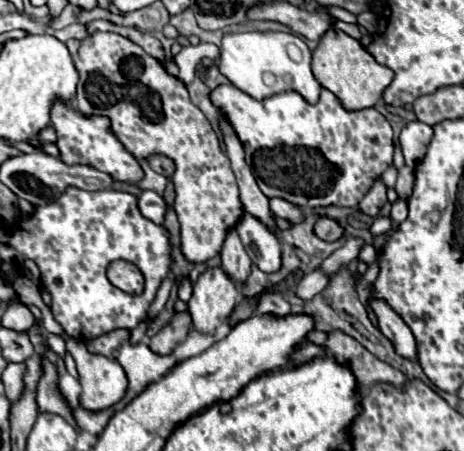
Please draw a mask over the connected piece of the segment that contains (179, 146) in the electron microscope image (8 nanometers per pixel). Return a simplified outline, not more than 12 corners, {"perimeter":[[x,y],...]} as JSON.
{"perimeter":[[118,33],[74,59],[76,107],[176,165],[182,255],[204,263],[244,213],[186,85]]}

